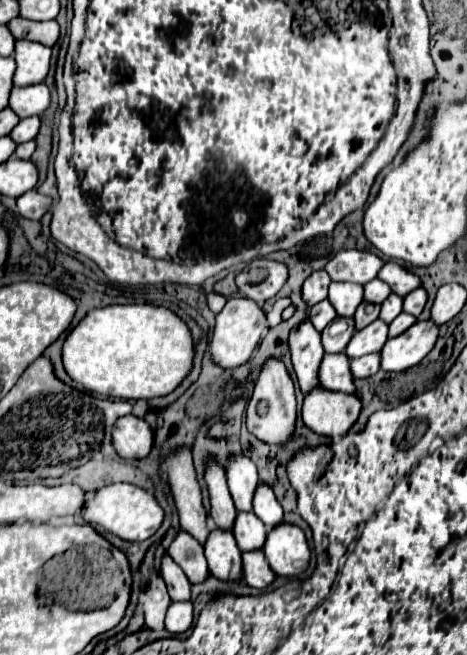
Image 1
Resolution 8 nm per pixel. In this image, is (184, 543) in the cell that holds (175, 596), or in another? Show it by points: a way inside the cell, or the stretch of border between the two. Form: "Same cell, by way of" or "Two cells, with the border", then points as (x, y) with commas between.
Two cells, with the border (168, 555), (184, 571), (191, 585)

